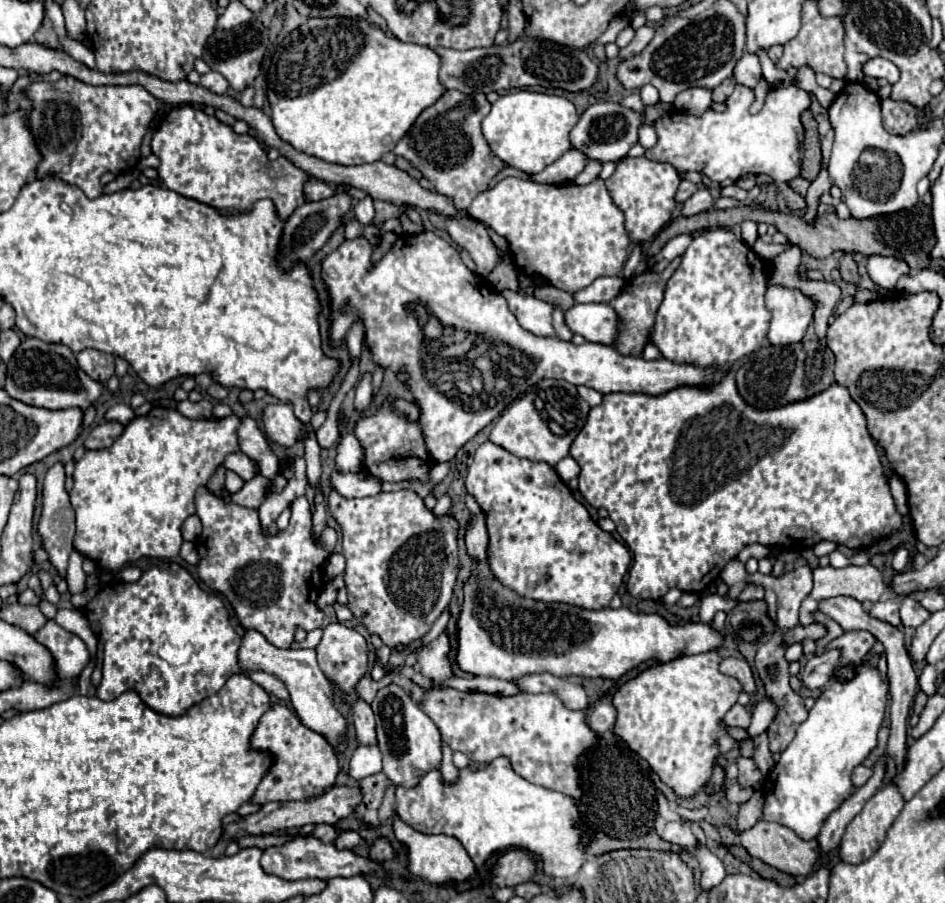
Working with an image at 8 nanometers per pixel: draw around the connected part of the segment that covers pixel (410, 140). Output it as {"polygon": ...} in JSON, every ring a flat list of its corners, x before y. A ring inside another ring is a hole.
{"polygon":[[446,91,432,107,424,109,420,113,420,117,414,121,414,125,410,127,410,131,400,139,400,143,394,147,394,153,396,155,406,155,406,159,418,167,422,171,422,175,434,183,436,191,446,195,448,199,454,201,454,205,458,209,468,209,472,199,486,191,490,181,504,169,504,163,494,157,488,149,488,143,480,131,480,123,482,119,488,115,490,111,490,103,486,101,486,97,482,93,472,93,472,95,466,95,462,91]]}

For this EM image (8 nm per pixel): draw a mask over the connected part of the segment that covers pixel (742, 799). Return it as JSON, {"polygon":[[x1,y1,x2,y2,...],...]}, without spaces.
{"polygon":[[734,783,728,791,728,799,734,803,746,803,752,797,754,789,752,787,740,787,740,783]]}

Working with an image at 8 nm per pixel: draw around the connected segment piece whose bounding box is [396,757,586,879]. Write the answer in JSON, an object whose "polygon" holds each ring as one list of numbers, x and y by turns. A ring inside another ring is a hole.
{"polygon":[[504,757,494,759,484,769,470,769,470,767,460,769,458,779,454,783,444,781,440,771,432,769,426,775,422,775,422,779,414,787,398,785,396,803,398,803,398,819,402,819,412,829,420,833,444,833,460,839,460,843,464,845,476,867,482,867,490,855,506,851,510,847,538,853,544,861,544,873,556,879,570,879,584,863,586,839,582,839,580,835,582,829,576,827,580,823,580,813,576,809,576,803,558,791,550,791,540,785,528,783,526,779,522,779,512,771,510,761]]}

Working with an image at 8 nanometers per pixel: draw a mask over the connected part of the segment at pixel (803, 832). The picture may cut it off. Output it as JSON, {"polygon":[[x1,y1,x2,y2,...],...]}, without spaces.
{"polygon":[[870,663,856,665,854,677,848,681,834,679,816,699,808,719,798,727,794,741,768,774,762,819,792,829,800,839,814,839,824,819,854,793,850,781,852,769,876,747,886,703,888,683]]}

